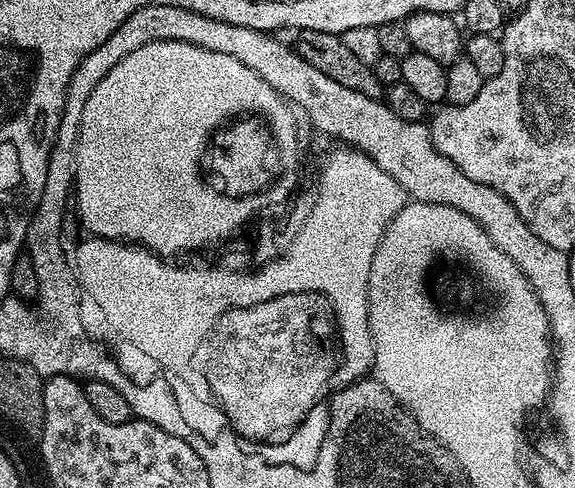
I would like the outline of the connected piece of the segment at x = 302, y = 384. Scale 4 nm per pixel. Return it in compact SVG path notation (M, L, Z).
M299 288L299 290L285 290L285 292L273 294L269 298L261 298L257 302L252 302L249 298L237 299L230 307L218 309L212 333L206 341L202 342L199 348L195 348L193 366L196 373L200 374L202 380L209 385L210 395L216 398L217 405L224 412L229 425L233 427L234 434L253 444L284 442L290 434L296 431L298 424L303 422L308 414L312 414L318 409L316 406L324 400L325 393L327 393L327 398L330 393L329 385L332 384L333 377L336 376L337 369L341 366L341 357L345 358L347 351L343 348L343 344L339 342L339 336L337 336L339 334L339 312L329 309L325 304L325 299L325 293L318 292L317 288Z

